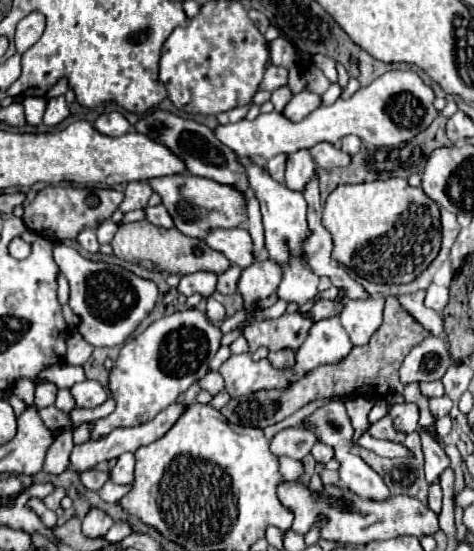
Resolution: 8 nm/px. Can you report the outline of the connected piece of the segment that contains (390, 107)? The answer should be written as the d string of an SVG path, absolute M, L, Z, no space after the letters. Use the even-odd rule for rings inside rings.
M388 71L374 79L368 87L358 89L350 99L336 99L328 107L314 109L304 121L290 123L282 113L260 113L254 121L238 121L216 127L216 137L238 155L270 159L280 153L296 153L298 149L310 149L320 141L336 143L346 135L358 135L376 147L394 147L410 141L424 131L438 115L434 109L434 89L426 85L416 71Z

